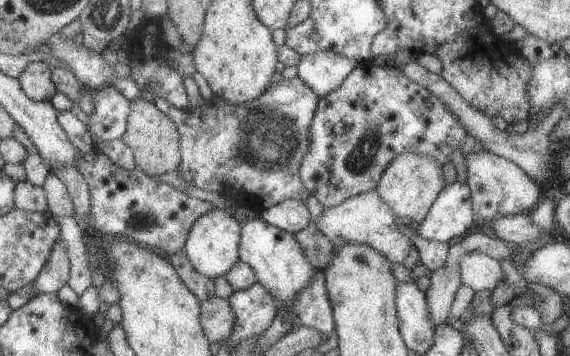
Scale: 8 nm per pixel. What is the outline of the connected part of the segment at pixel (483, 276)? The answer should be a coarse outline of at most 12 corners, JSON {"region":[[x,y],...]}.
{"region":[[465,254],[460,283],[474,292],[492,291],[503,279],[499,262]]}

